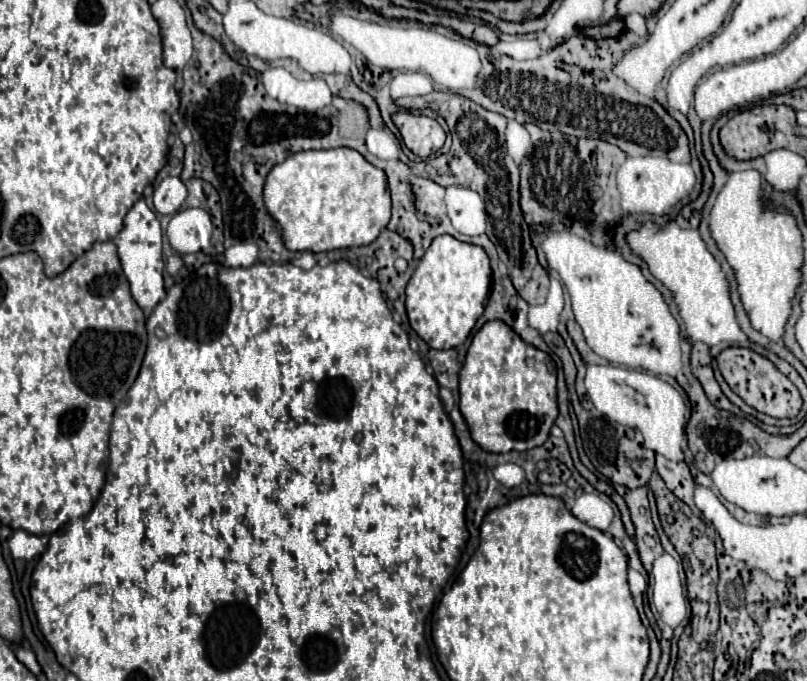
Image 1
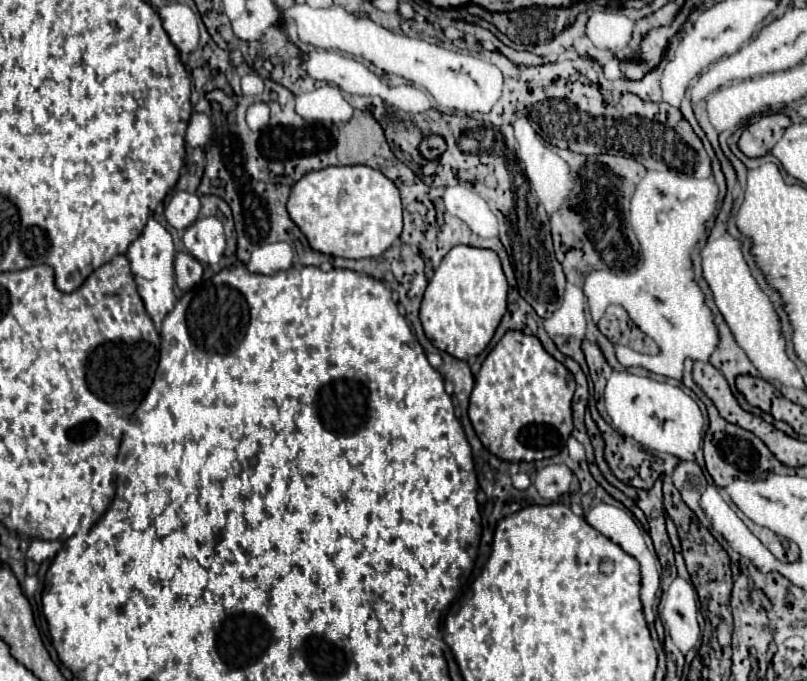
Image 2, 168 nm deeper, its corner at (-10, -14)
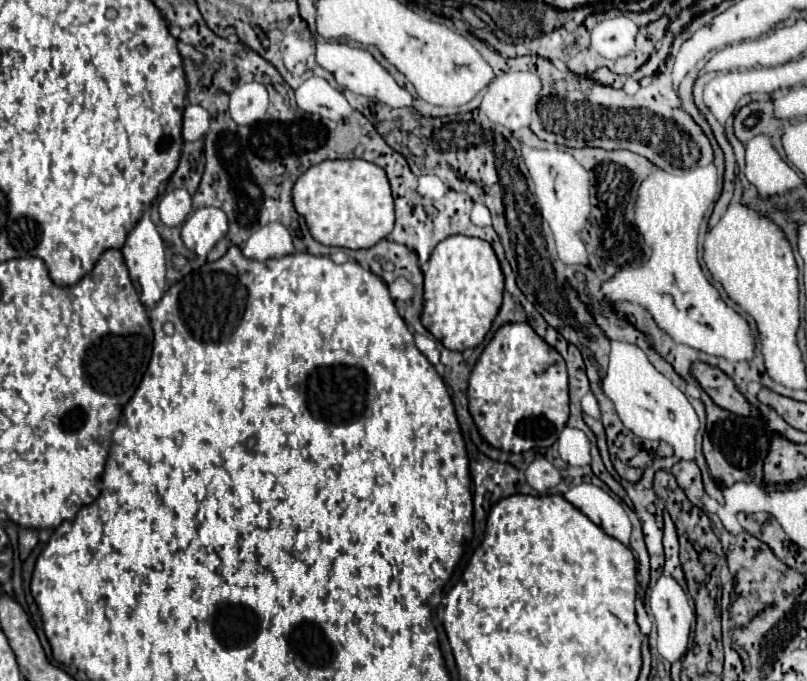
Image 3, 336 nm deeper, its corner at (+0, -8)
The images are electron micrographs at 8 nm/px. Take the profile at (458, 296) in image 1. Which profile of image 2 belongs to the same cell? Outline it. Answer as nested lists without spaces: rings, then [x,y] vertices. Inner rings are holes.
[[[454,246],[454,250],[442,258],[432,280],[428,282],[420,308],[424,332],[438,350],[452,354],[454,358],[468,360],[478,356],[490,344],[506,312],[506,294],[508,282],[494,250]]]

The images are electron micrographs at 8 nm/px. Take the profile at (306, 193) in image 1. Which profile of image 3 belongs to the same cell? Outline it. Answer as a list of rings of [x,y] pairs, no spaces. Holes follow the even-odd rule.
[[[324,160],[310,166],[294,184],[292,200],[296,212],[306,220],[312,238],[324,246],[362,250],[384,240],[394,228],[394,202],[386,172],[366,160]]]

